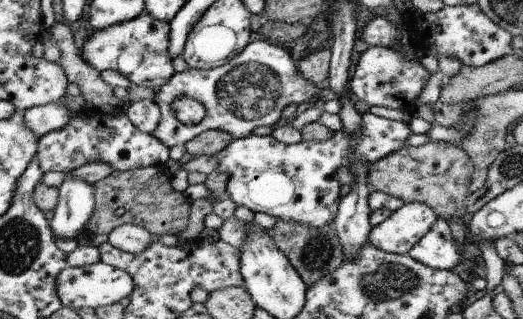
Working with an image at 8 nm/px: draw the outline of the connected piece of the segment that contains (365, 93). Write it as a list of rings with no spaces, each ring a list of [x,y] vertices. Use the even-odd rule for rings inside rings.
[[[373,46],[354,57],[348,89],[359,101],[367,105],[411,112],[415,107],[415,99],[427,83],[429,76],[430,74],[421,67],[416,56],[409,59],[397,49]]]

